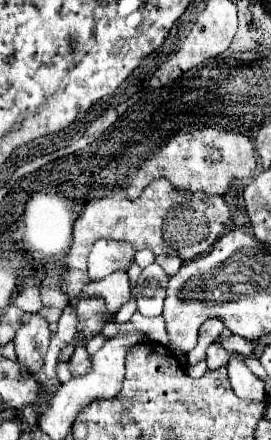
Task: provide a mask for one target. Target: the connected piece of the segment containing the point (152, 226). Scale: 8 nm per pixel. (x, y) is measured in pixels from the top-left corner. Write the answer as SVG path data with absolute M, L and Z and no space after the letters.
M159 179L153 181L141 197L129 201L125 191L113 191L107 197L91 199L83 211L83 215L75 221L73 229L73 247L65 257L67 265L67 295L77 299L83 285L89 281L87 277L87 253L97 239L115 239L127 241L135 251L151 249L155 255L175 255L183 261L191 261L203 253L207 253L219 237L227 231L227 223L231 219L231 211L221 195L209 193L189 193L177 191L169 181Z

